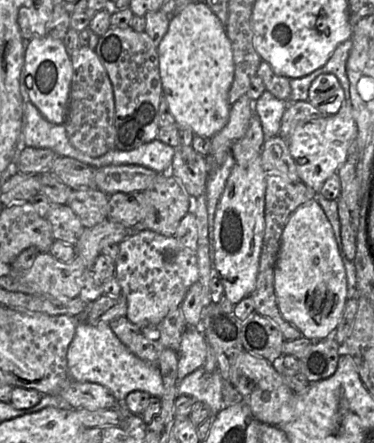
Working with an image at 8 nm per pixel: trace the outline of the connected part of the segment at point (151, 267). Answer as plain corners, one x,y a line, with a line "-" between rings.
142,230
119,243
119,248
115,278
121,287
121,295
127,301
126,318
133,324
159,323
172,310
180,307
189,288
198,281
196,252
184,248
175,237

